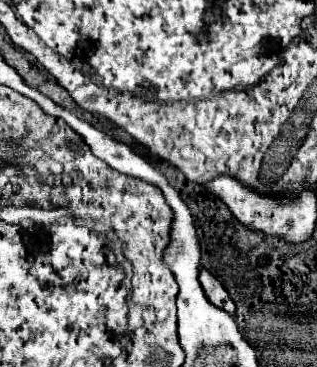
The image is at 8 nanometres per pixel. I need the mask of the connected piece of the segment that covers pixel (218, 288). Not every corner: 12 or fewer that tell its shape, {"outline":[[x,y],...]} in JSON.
{"outline":[[200,265],[198,275],[206,297],[234,315],[234,301],[222,283]]}

